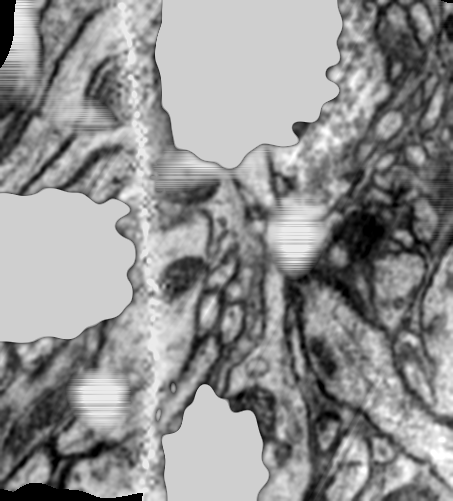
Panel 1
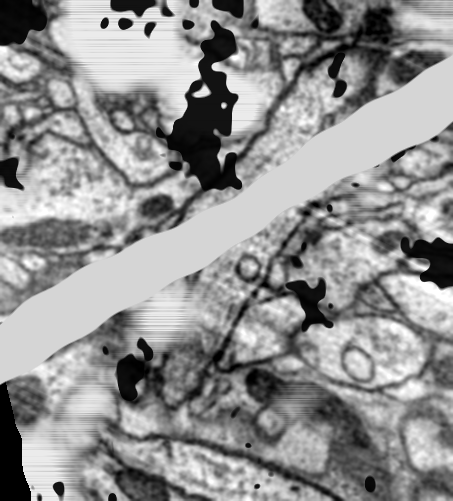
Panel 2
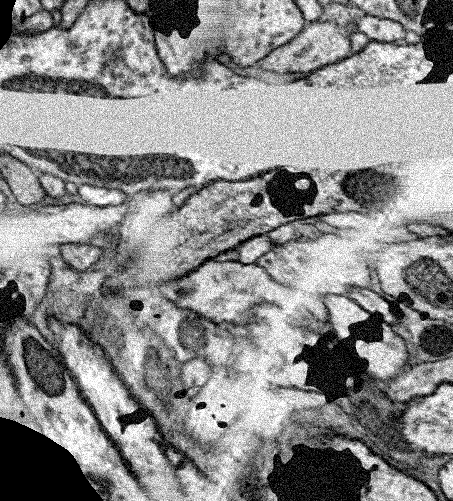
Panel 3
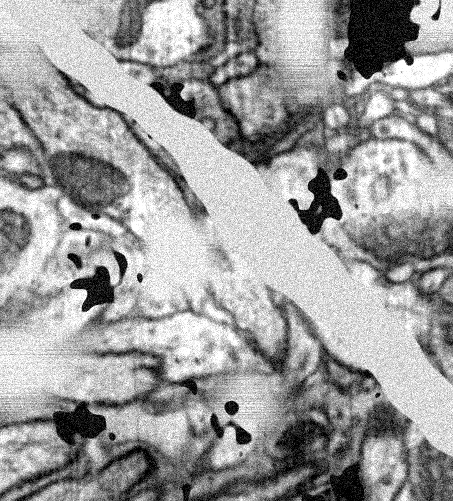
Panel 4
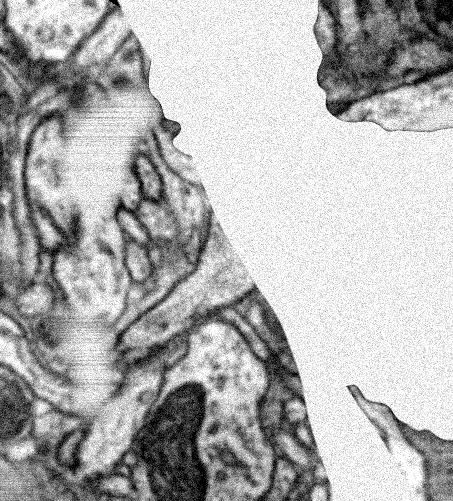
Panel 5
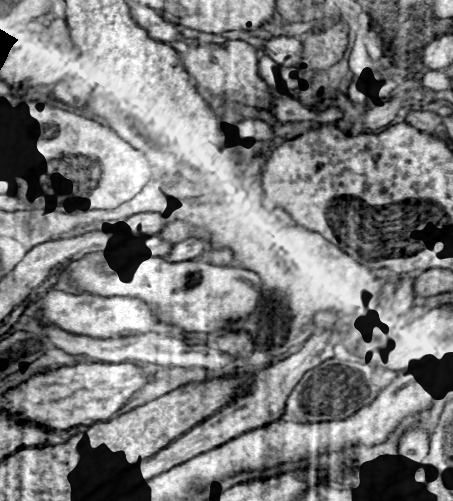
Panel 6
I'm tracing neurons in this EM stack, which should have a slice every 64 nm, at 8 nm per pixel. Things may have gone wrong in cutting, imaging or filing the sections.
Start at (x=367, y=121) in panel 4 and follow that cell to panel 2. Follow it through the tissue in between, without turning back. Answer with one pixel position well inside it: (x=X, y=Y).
(x=61, y=94)

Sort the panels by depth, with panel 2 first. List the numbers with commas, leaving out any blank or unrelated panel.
2, 3, 4, 5, 6, 1

